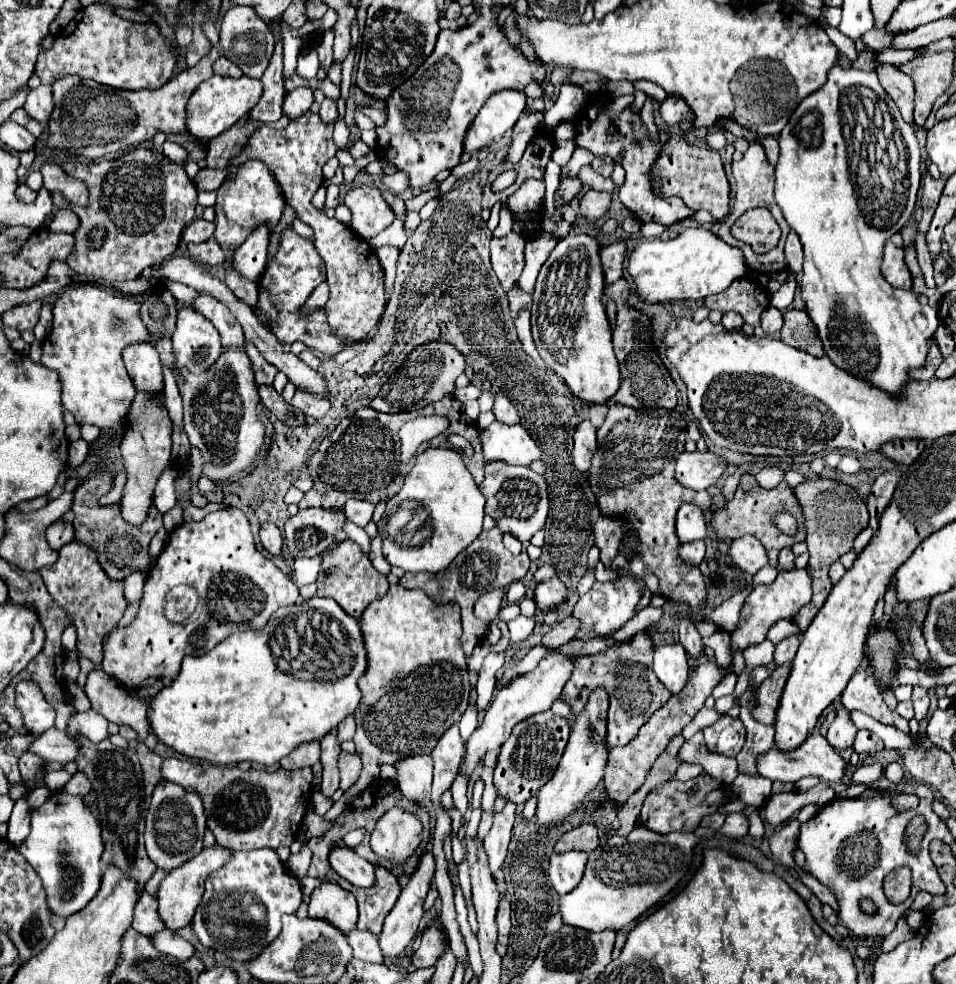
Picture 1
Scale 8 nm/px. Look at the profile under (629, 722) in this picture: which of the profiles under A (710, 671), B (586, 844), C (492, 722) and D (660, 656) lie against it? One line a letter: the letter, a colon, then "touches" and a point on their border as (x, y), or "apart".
A: touches (641, 726)
B: apart
C: touches (567, 679)
D: touches (655, 673)

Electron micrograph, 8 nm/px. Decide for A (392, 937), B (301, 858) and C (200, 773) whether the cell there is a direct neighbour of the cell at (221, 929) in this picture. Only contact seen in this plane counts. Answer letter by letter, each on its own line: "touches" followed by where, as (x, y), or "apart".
A: apart
B: touches (290, 873)
C: touches (255, 849)

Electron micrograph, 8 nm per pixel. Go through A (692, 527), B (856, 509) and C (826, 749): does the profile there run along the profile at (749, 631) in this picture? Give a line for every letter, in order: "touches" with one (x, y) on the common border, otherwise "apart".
A: apart
B: touches (812, 593)
C: apart

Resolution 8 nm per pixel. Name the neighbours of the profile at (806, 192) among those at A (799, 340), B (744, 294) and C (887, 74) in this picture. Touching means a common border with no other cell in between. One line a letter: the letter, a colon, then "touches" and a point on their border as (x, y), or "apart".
A: touches (817, 331)
B: apart
C: touches (890, 97)

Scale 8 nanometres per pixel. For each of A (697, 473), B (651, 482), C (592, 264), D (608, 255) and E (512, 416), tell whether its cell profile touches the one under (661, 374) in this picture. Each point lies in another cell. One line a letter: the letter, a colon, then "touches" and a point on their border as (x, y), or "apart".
A: apart
B: touches (642, 408)
C: touches (617, 364)
D: touches (614, 282)
E: apart

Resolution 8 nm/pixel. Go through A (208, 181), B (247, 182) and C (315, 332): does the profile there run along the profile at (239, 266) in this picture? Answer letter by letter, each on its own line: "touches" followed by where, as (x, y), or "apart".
A: apart
B: touches (251, 234)
C: touches (264, 270)

